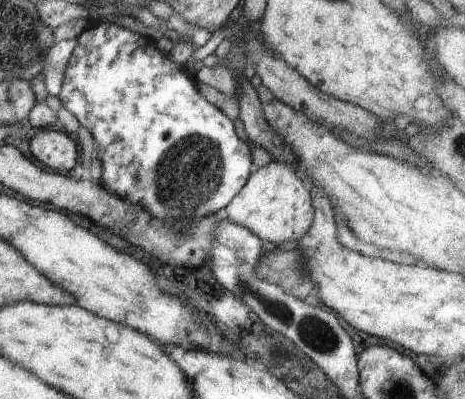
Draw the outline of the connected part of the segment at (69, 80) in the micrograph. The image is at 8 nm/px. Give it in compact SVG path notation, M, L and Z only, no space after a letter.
M102 22L89 23L77 40L78 46L74 48L69 58L58 97L62 101L62 106L76 116L80 126L88 128L88 131L92 134L97 157L102 164L102 175L97 180L98 184L104 190L108 190L110 194L126 200L128 204L140 204L142 208L146 208L158 220L172 220L174 222L174 220L194 218L194 216L202 218L202 216L208 216L208 214L223 214L230 200L244 188L246 180L248 180L254 169L250 143L242 141L237 136L234 130L236 121L230 120L218 107L208 102L200 94L197 80L186 72L184 66L178 66L176 62L172 62L168 58L166 53L158 50L155 44L156 40L145 37L140 33L132 32L126 27L117 24L102 24Z

